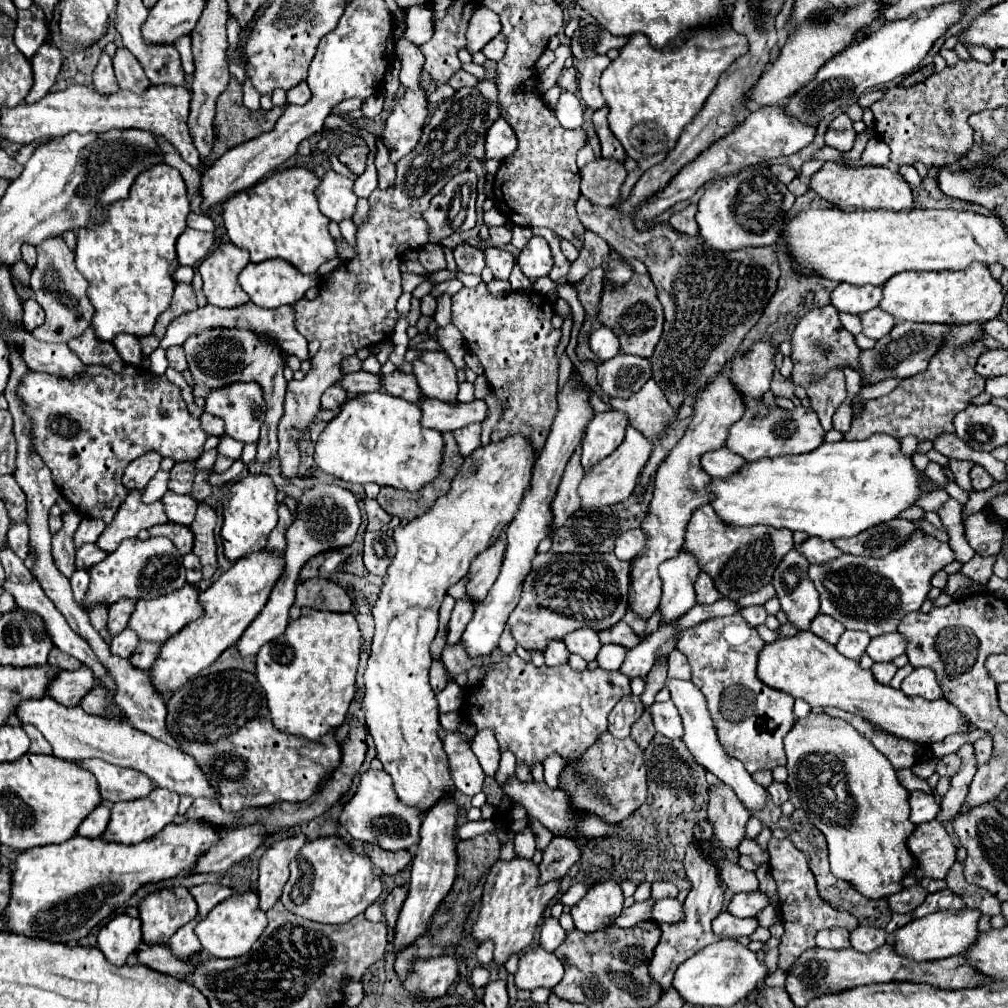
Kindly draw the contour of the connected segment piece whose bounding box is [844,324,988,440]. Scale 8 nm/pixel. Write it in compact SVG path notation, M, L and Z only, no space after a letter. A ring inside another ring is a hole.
M964 324L964 326L954 326L952 328L954 334L950 340L946 340L946 344L940 348L940 352L930 360L930 366L922 372L922 374L914 374L906 380L902 380L890 394L864 402L864 412L852 420L850 430L844 434L846 440L866 440L872 434L884 432L890 434L894 438L904 438L908 434L914 434L918 440L934 440L940 432L954 432L954 416L964 410L966 406L970 406L970 400L978 394L984 392L984 378L974 370L976 360L982 352L986 352L988 348L982 344L980 340L980 324Z

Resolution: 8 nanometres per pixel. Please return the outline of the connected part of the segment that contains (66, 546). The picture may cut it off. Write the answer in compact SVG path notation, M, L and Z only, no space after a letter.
M78 512L74 514L66 514L62 516L64 520L64 526L62 530L52 538L52 556L54 556L54 564L56 568L66 576L66 578L72 578L72 574L76 572L74 568L74 554L76 554L76 548L72 544L72 536L82 520L82 516Z

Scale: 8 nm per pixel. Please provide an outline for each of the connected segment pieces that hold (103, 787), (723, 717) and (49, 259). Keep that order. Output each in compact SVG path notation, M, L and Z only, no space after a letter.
M86 760L82 766L96 776L102 798L110 802L146 798L146 794L156 788L146 774L132 768L120 768L102 760Z
M734 614L712 618L686 630L676 646L686 654L692 666L692 682L702 690L708 702L718 742L726 754L740 760L750 774L786 764L782 740L796 720L792 710L794 698L782 690L766 686L756 676L758 652L764 646L758 632L740 614Z
M48 238L46 242L38 244L36 250L38 250L38 262L32 270L30 286L34 290L34 298L46 312L46 320L30 334L34 334L34 338L38 338L40 342L70 342L90 326L94 314L94 306L86 296L88 282L76 270L74 252L64 244L62 238Z

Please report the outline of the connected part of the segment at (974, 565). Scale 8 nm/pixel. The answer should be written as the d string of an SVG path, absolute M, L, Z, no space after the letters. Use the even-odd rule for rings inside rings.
M978 552L974 554L974 558L970 562L966 562L962 566L960 572L964 572L970 580L980 582L980 584L988 584L988 578L992 576L992 566L996 562L996 556L980 556Z

